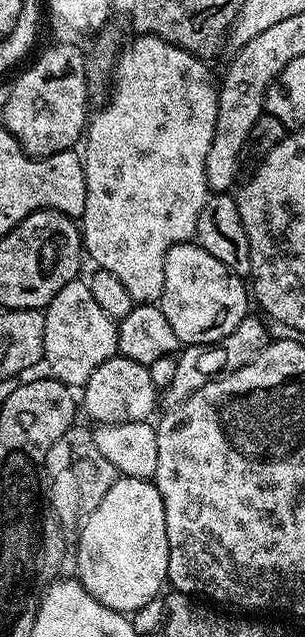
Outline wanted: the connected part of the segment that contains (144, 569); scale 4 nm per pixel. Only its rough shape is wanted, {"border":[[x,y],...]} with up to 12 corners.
{"border":[[115,477],[76,537],[76,577],[133,612],[168,582],[164,500]]}

